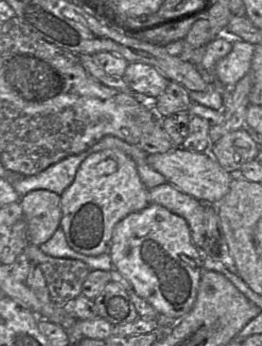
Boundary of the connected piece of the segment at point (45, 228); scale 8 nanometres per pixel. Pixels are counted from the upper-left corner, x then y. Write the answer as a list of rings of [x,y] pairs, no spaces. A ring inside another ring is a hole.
[[[33,190],[22,196],[19,202],[27,224],[29,244],[40,246],[60,227],[61,195],[49,190]]]

